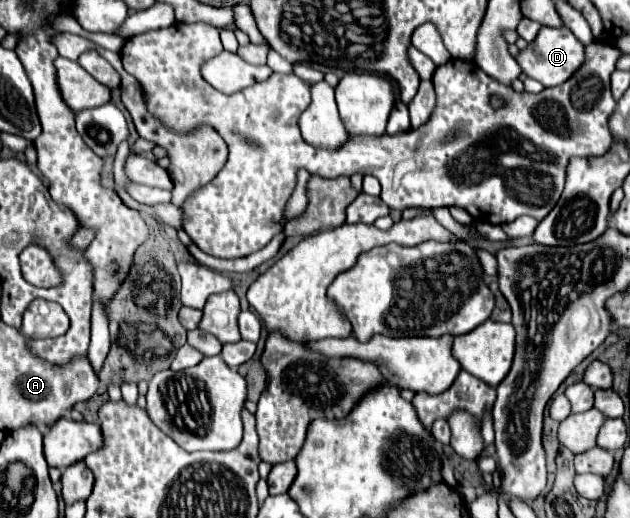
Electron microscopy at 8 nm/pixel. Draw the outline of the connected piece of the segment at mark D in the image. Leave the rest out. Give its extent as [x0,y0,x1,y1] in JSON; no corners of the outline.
[517,27,585,87]

